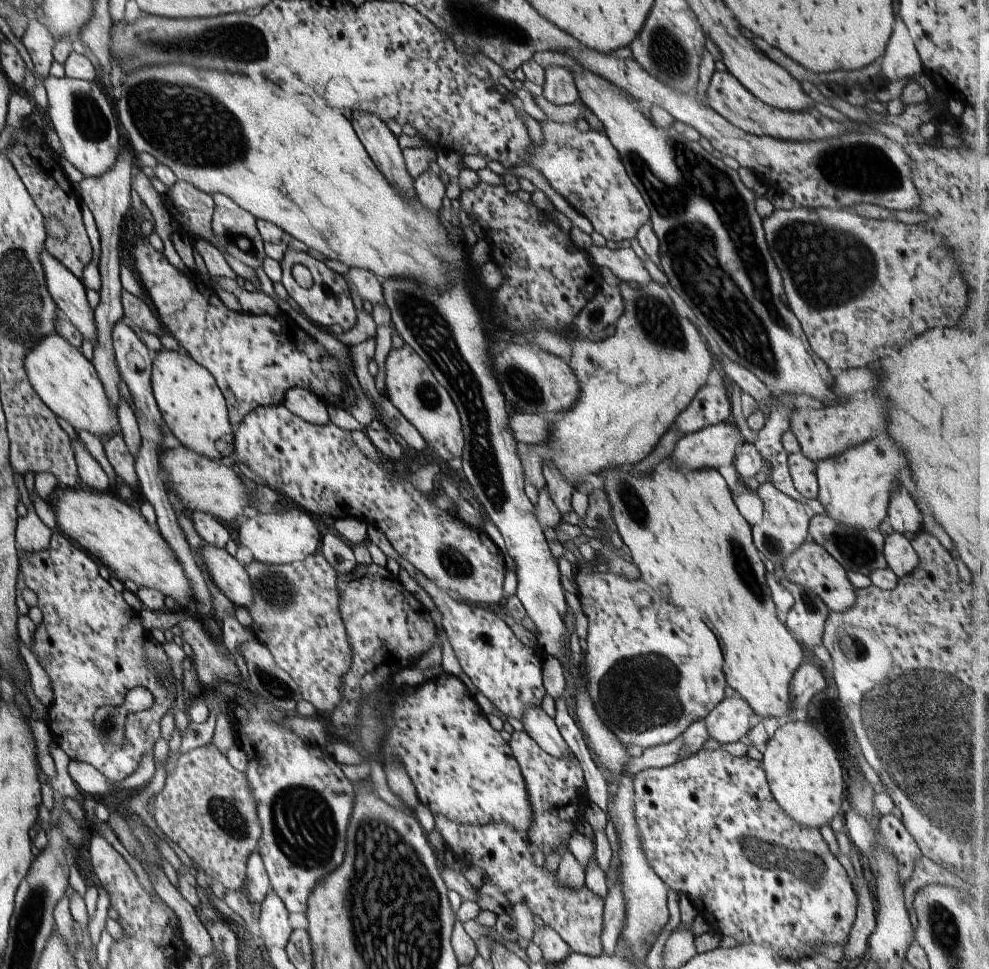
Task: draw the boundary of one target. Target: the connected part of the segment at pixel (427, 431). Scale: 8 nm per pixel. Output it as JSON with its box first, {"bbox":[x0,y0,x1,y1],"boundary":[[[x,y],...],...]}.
{"bbox":[386,344,465,460],"boundary":[[[405,344],[401,348],[390,349],[386,359],[386,386],[388,400],[423,436],[427,448],[432,449],[442,460],[461,458],[465,438],[458,409],[426,362],[410,346]]]}

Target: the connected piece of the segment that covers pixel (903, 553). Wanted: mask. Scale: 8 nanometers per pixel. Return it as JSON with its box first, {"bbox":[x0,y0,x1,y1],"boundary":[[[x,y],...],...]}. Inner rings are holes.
{"bbox":[884,531,920,578],"boundary":[[[898,531],[885,537],[884,552],[888,568],[898,578],[910,574],[920,562],[917,552],[912,548],[911,540]]]}

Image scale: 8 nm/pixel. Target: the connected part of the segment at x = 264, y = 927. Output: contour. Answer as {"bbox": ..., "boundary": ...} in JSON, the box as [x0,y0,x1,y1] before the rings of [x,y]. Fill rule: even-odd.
{"bbox":[256,890,292,948],"boundary":[[[273,890],[261,902],[259,920],[256,930],[266,947],[285,948],[292,934],[292,926],[288,921],[289,910],[284,901]]]}

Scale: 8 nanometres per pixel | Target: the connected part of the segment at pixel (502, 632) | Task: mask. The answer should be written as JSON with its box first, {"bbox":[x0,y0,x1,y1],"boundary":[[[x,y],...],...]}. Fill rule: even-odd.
{"bbox":[416,571,546,720],"boundary":[[[420,571],[416,573],[417,583],[426,590],[434,601],[435,606],[442,615],[442,630],[448,635],[449,643],[452,645],[456,658],[461,664],[461,669],[470,678],[474,686],[482,692],[494,706],[506,717],[512,716],[521,720],[523,710],[530,705],[541,706],[541,700],[546,694],[542,685],[542,650],[528,648],[514,635],[504,620],[500,619],[494,611],[489,611],[486,606],[470,606],[464,602],[457,602],[444,589],[438,588],[426,575],[422,576]]]}

